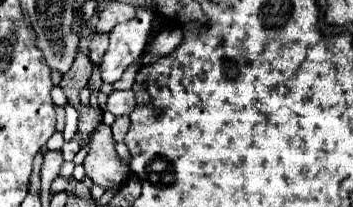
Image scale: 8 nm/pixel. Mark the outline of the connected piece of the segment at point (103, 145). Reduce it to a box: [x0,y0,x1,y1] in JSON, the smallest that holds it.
[84,123,130,191]

